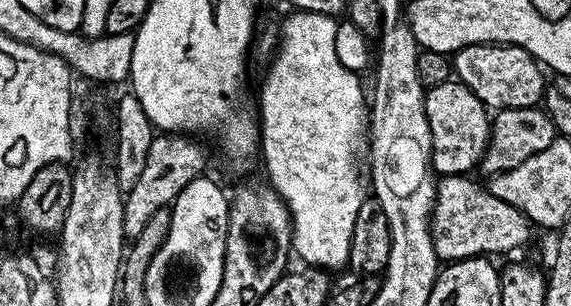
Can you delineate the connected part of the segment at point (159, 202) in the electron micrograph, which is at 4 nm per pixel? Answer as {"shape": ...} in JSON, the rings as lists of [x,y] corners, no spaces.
{"shape":[[[158,133],[151,140],[151,149],[147,152],[147,164],[143,164],[143,172],[135,183],[135,188],[124,195],[123,232],[126,239],[132,240],[143,232],[144,226],[151,221],[151,216],[164,206],[172,207],[173,201],[191,184],[191,180],[202,177],[205,170],[205,150],[198,139],[183,134]]]}

